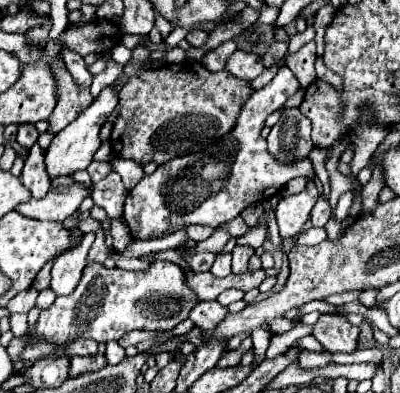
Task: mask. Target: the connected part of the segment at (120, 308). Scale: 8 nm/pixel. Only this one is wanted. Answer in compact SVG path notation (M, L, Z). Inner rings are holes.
M154 261L146 271L124 271L118 267L106 269L102 263L88 263L78 287L70 295L58 297L50 309L40 311L40 319L38 319L36 327L38 327L40 337L46 337L48 341L52 341L58 347L58 353L54 353L54 355L62 355L62 345L66 341L80 339L80 337L94 339L98 343L108 343L108 341L120 339L124 333L136 331L136 329L160 331L160 333L170 331L184 319L188 319L188 313L198 303L200 301L198 301L196 293L192 293L192 289L188 287L188 283L184 279L184 271L170 261Z

